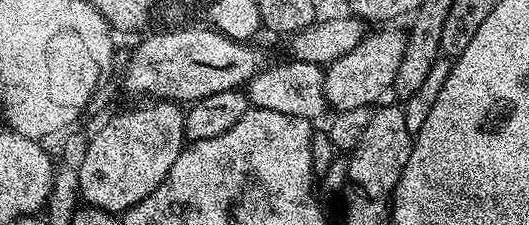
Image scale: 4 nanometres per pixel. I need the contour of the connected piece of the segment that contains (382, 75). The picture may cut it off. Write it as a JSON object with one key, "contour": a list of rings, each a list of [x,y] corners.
{"contour":[[[376,29],[365,34],[363,41],[354,45],[350,53],[338,57],[327,64],[324,72],[324,96],[328,98],[328,106],[333,112],[348,111],[359,106],[371,106],[381,102],[387,91],[393,90],[398,73],[398,65],[402,65],[402,53],[406,53],[407,34],[392,29]]]}

